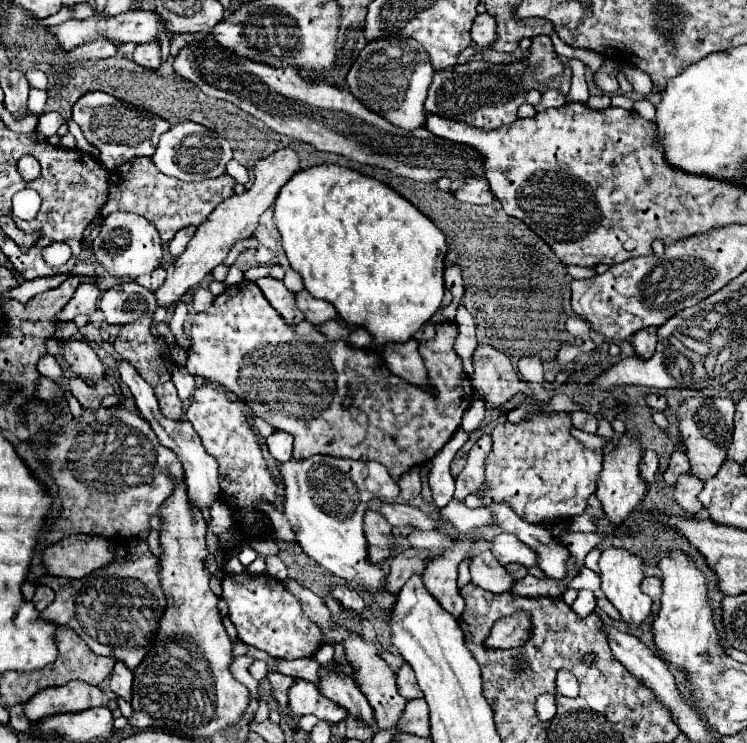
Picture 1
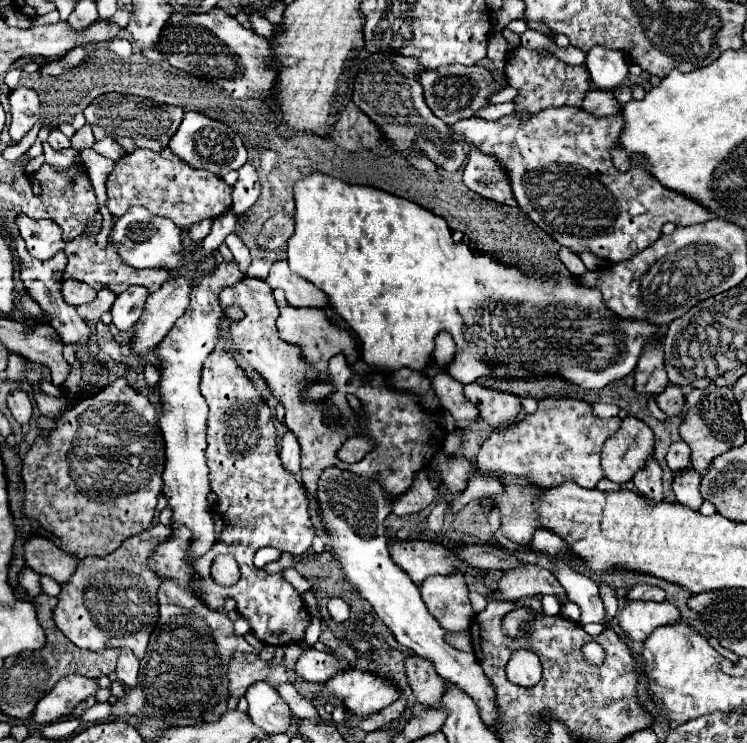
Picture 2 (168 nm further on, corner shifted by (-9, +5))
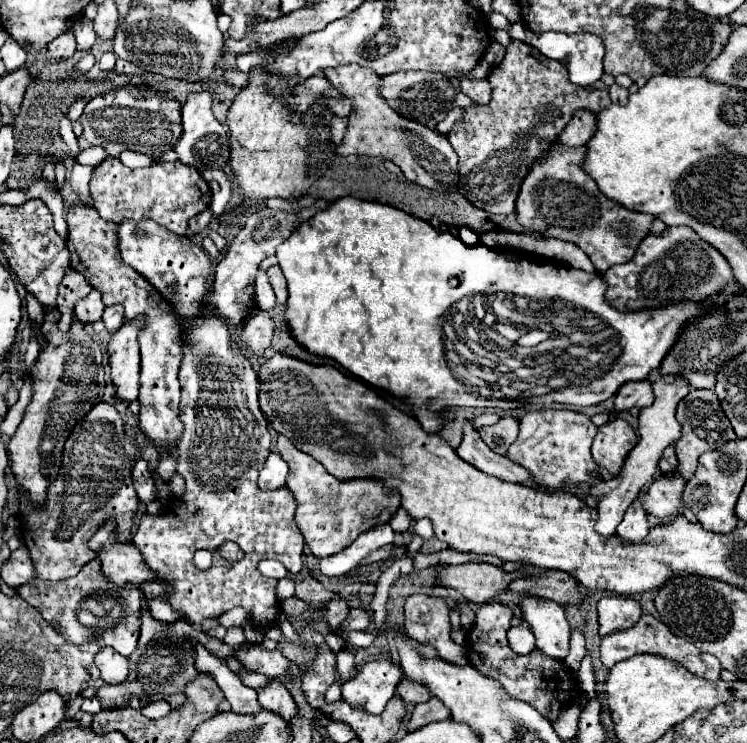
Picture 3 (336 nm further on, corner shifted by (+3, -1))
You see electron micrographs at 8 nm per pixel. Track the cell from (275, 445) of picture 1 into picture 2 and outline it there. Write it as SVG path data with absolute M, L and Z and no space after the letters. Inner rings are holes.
M286 432L280 440L280 458L286 470L292 474L300 474L300 444L292 432Z

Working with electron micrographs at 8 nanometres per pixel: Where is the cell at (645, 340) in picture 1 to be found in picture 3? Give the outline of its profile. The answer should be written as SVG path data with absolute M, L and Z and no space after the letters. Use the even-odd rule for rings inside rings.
M650 380L628 382L618 390L618 394L614 398L614 410L622 412L622 410L630 410L634 406L644 408L644 406L652 406L652 402L654 402L654 392L652 392Z

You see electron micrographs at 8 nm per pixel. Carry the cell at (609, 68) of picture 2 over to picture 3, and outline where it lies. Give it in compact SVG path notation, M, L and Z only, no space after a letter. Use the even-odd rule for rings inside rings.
M491 11L487 14L488 22L493 28L502 28L508 30L508 34L532 48L536 48L540 54L544 54L546 58L552 58L552 60L560 60L566 64L568 68L568 74L570 74L570 80L572 84L576 86L584 86L584 88L590 88L594 82L600 80L600 76L604 74L602 70L602 58L604 58L604 42L594 36L594 34L562 34L562 32L542 32L542 34L536 34L532 32L530 28L524 26L524 20L516 22L516 24L509 24L507 18L497 12Z

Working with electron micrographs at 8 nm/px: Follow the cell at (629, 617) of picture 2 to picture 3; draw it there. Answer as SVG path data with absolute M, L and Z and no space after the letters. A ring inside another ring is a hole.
M644 614L632 628L628 630L620 630L620 632L614 632L612 636L606 636L600 644L600 662L610 670L616 662L620 660L626 660L630 656L636 656L636 654L656 654L656 656L664 656L666 660L672 660L680 666L684 666L686 670L690 670L692 674L696 674L698 678L706 680L706 682L718 682L720 680L720 672L722 672L722 666L720 662L712 656L712 654L704 654L700 652L694 644L674 636L670 632L670 628L666 628L666 624L662 624L660 620L652 618L650 614Z

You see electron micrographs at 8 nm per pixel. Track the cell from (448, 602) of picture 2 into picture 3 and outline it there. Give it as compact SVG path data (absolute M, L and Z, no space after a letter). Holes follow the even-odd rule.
M414 594L406 600L406 622L404 630L410 638L420 644L430 644L436 648L442 660L452 664L466 664L466 650L452 642L450 638L450 618L448 606L442 598Z

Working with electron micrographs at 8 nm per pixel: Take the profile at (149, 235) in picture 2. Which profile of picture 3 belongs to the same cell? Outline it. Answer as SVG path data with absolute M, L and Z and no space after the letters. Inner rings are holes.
M144 218L140 222L124 220L118 226L118 250L124 264L132 266L140 276L144 276L172 306L174 314L188 328L184 332L184 352L182 366L178 372L180 380L180 420L184 420L184 436L176 442L176 460L180 460L176 472L186 480L186 490L182 496L176 496L172 504L164 506L160 514L150 516L144 514L134 532L134 544L144 554L146 564L166 582L174 584L174 594L170 596L170 604L178 608L192 624L200 626L204 618L218 618L220 614L242 606L250 612L252 620L260 628L268 628L276 622L280 612L280 602L276 598L276 582L274 578L262 576L256 566L264 558L276 558L292 574L302 570L302 550L304 538L294 522L296 500L290 490L274 490L262 492L258 490L258 472L264 466L270 454L270 432L268 422L258 406L258 376L252 368L252 362L238 350L238 344L230 336L230 326L222 316L216 316L212 308L208 308L206 296L210 292L208 280L212 274L212 262L208 254L198 246L196 240L186 236L176 236L174 232L162 228L160 224ZM224 542L236 542L244 552L242 560L228 562L218 552ZM196 550L208 550L214 556L214 564L210 570L198 570L192 562Z

